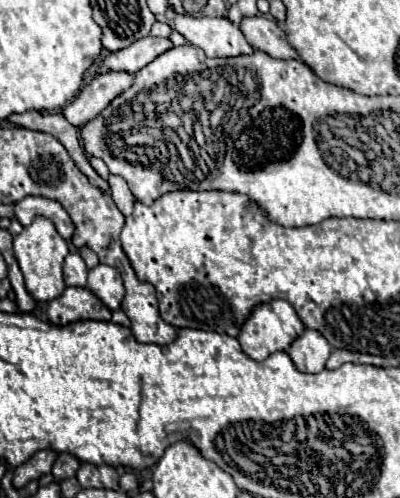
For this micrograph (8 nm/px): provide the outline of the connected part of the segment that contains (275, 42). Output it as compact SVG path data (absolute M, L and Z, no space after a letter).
M258 14L254 18L244 18L240 22L240 30L252 46L266 52L268 56L278 60L300 60L300 54L288 44L286 32L278 22Z

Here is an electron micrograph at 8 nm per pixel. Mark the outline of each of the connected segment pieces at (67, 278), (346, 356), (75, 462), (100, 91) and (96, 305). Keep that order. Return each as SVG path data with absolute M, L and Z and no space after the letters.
M68 254L64 260L64 282L68 286L86 286L86 262L80 258L80 254Z
M334 350L332 356L326 362L326 370L336 370L336 368L340 368L346 362L360 364L360 354L350 354L348 350Z
M62 452L58 454L58 460L52 466L52 474L56 482L60 482L64 478L72 478L78 472L78 468L80 468L80 460L68 452Z
M106 72L96 76L88 86L82 88L80 96L74 98L62 114L74 126L84 126L86 122L94 120L110 102L126 92L134 84L132 72Z
M66 288L62 296L48 306L48 320L56 326L66 326L78 320L110 320L108 306L98 300L88 288Z

